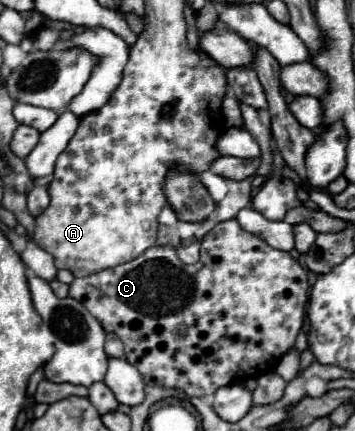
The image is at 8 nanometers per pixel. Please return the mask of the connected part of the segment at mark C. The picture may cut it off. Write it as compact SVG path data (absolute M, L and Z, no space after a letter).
M237 219L231 221L223 221L219 225L215 225L201 241L201 259L195 265L183 265L175 253L175 249L171 247L149 247L143 255L139 255L137 259L125 263L125 265L117 265L113 269L101 271L97 275L89 275L89 277L81 277L75 279L69 285L69 297L81 301L85 305L85 309L89 309L89 313L93 313L93 317L97 317L97 321L101 321L101 327L109 333L115 333L125 347L125 357L131 365L135 365L143 377L143 381L147 385L159 385L159 387L169 387L169 389L177 389L183 391L189 399L191 397L207 397L213 395L219 387L237 383L237 381L245 381L249 377L255 375L261 377L261 373L265 373L267 369L271 369L275 363L279 363L279 359L293 347L301 327L303 327L303 317L305 317L305 305L309 299L309 281L307 281L307 273L305 269L299 265L297 259L293 259L289 253L285 251L277 251L273 247L269 247L263 239L247 233L241 229L241 225L237 223Z

